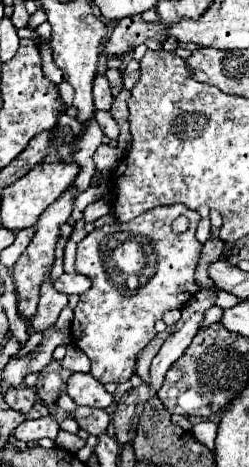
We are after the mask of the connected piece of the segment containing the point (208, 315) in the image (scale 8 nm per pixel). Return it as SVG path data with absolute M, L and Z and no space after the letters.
M212 306L212 308L208 308L208 310L204 312L204 320L200 322L200 328L204 328L204 326L210 326L210 324L218 322L220 318L222 318L222 308L218 308L218 306Z

